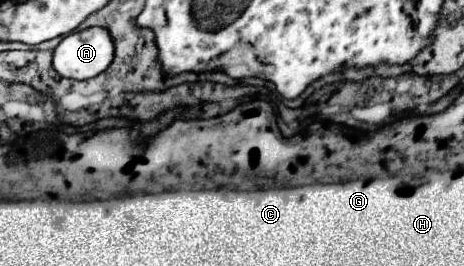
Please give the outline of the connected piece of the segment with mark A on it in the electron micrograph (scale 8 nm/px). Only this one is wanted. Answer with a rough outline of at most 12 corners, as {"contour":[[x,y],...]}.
{"contour":[[103,27],[75,31],[55,47],[61,77],[91,79],[113,61]]}

